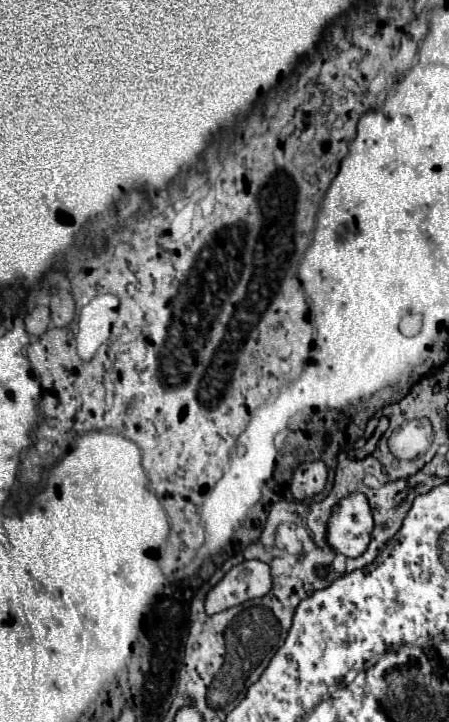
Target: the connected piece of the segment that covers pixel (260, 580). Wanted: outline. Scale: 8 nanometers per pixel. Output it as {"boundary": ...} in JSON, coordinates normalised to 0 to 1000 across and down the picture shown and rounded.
{"boundary":[[[546,777],[519,785],[461,824],[457,846],[479,852],[555,830],[586,827],[604,819],[604,788],[581,777]]]}

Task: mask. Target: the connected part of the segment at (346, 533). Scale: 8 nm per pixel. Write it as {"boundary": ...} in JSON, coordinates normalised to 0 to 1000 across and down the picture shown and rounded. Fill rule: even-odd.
{"boundary":[[[813,686],[768,688],[737,711],[728,724],[728,752],[768,771],[800,771],[826,747],[831,716]]]}

